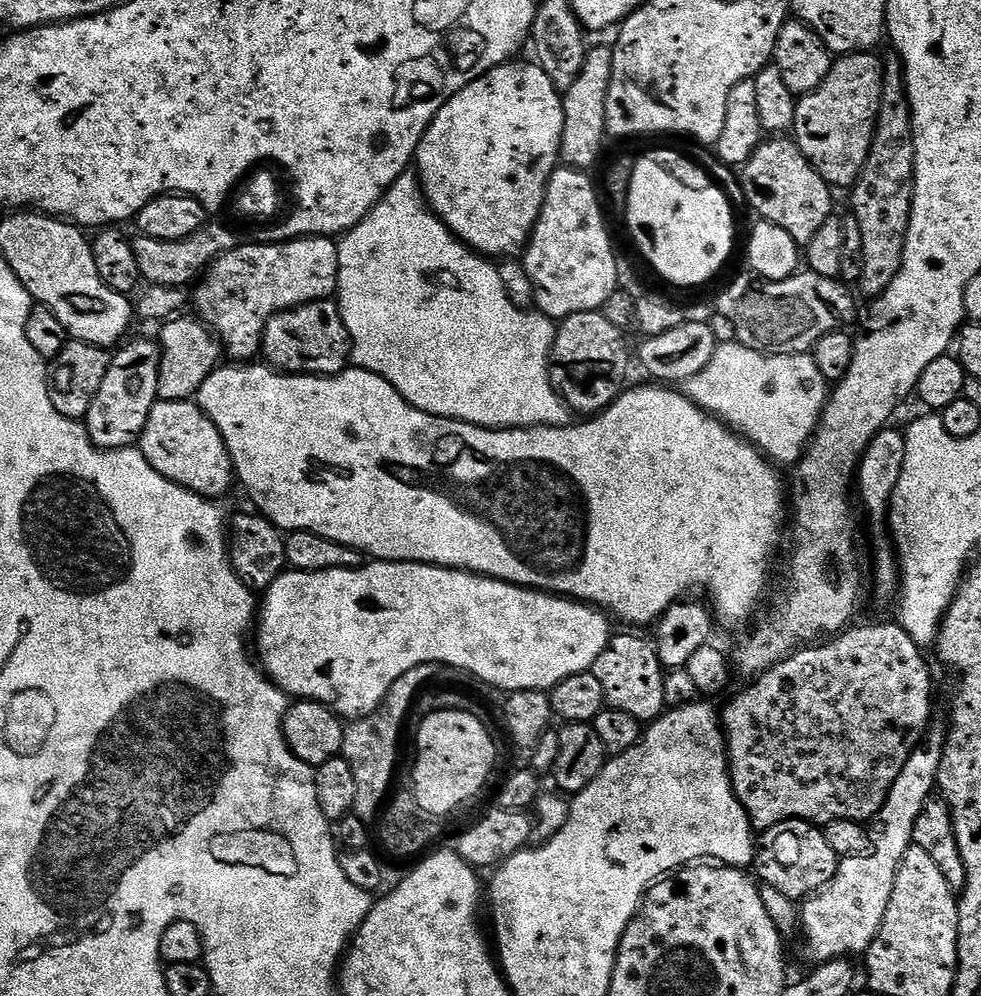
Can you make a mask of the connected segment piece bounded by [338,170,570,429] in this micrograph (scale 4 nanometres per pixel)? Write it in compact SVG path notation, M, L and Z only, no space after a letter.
M415 171L402 173L388 187L384 197L373 206L368 217L358 226L354 226L350 232L344 233L338 244L338 266L340 267L338 303L342 318L346 322L346 330L352 335L351 363L390 382L390 386L394 386L404 400L410 401L412 407L428 412L431 416L461 420L479 428L562 428L569 423L570 409L552 389L552 382L548 378L548 366L557 325L551 316L545 316L539 310L516 308L514 302L506 298L499 267L491 259L473 252L436 217L436 213L428 207L428 201L424 199L424 191L420 189Z

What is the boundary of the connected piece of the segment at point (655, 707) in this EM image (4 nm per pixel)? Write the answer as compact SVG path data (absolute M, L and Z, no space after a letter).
M613 635L606 650L598 654L590 670L594 678L602 682L602 694L607 707L626 710L626 714L634 714L634 718L642 722L651 722L664 715L666 709L662 686L666 670L660 665L656 645L651 639Z

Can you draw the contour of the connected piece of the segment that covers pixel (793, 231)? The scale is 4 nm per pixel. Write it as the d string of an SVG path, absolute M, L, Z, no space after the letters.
M768 138L760 143L758 150L742 169L744 175L744 196L752 203L761 221L786 230L799 246L807 246L810 238L818 234L818 229L827 220L833 219L833 189L814 170L814 166L802 154L802 150L792 138Z

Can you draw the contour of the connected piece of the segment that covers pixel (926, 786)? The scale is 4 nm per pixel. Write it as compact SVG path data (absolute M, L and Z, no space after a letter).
M943 727L935 728L925 732L906 766L902 766L902 774L894 778L894 786L871 825L872 847L868 855L843 857L834 878L803 901L799 913L802 936L804 932L804 940L808 943L804 952L812 962L825 964L828 960L856 958L859 952L860 955L867 953L874 942L884 921L886 906L890 906L890 894L894 894L898 866L906 850L913 847L914 822L918 822L918 814L922 814L938 788L936 779L948 733Z

